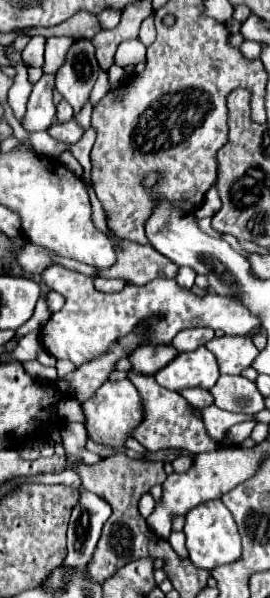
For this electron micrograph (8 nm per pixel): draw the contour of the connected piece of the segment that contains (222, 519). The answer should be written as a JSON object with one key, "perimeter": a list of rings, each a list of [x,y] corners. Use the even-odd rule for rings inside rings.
{"perimeter":[[[219,499],[201,503],[193,511],[189,511],[185,515],[185,529],[183,531],[187,537],[187,549],[189,549],[191,563],[195,567],[211,571],[219,565],[235,561],[241,555],[241,537],[239,537],[235,519],[233,519],[231,511],[227,511],[227,507]]]}

